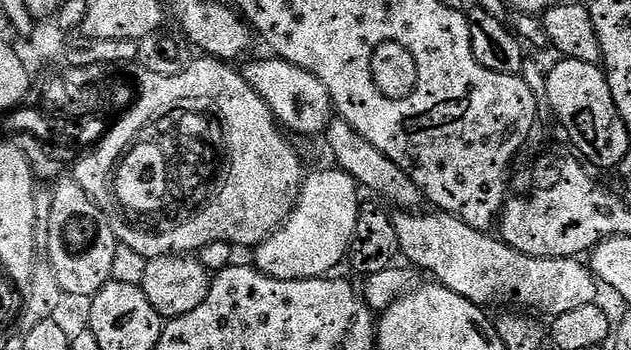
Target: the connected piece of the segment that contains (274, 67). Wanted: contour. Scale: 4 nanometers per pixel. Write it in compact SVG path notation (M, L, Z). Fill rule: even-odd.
M269 57L247 64L246 70L244 69L246 83L262 97L264 104L268 104L268 108L274 113L275 119L291 135L321 135L332 120L332 103L328 88L324 88L324 84L320 84L320 80L312 76L312 72L304 72L304 68L288 64L280 57Z

